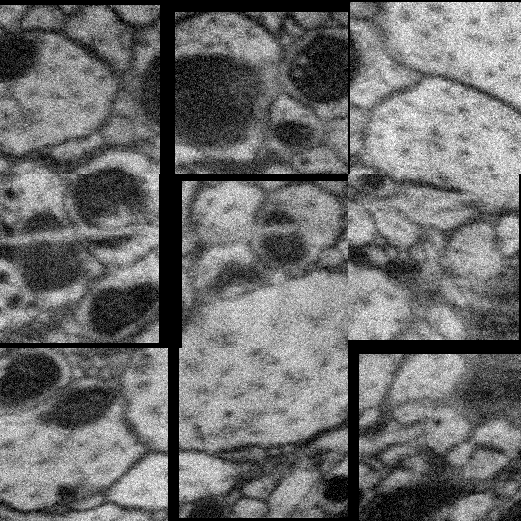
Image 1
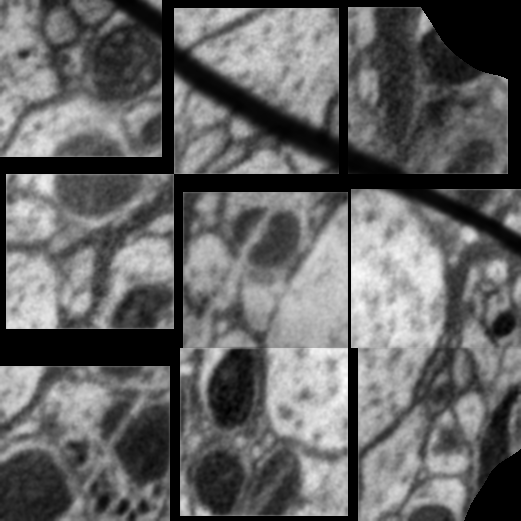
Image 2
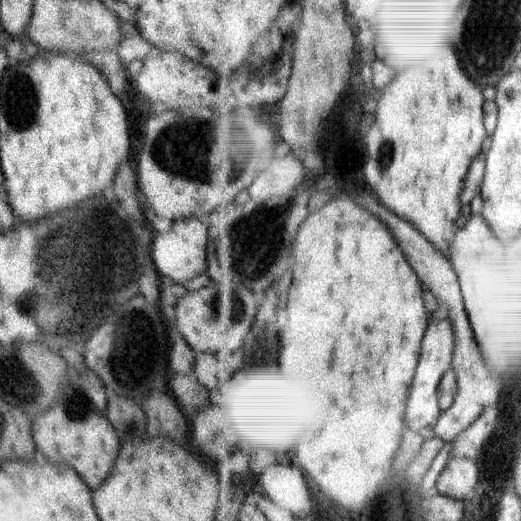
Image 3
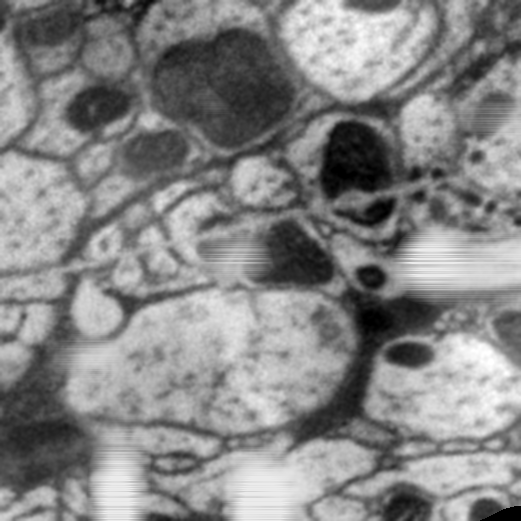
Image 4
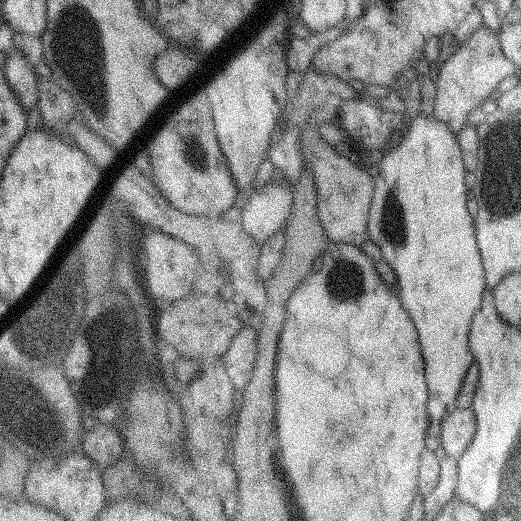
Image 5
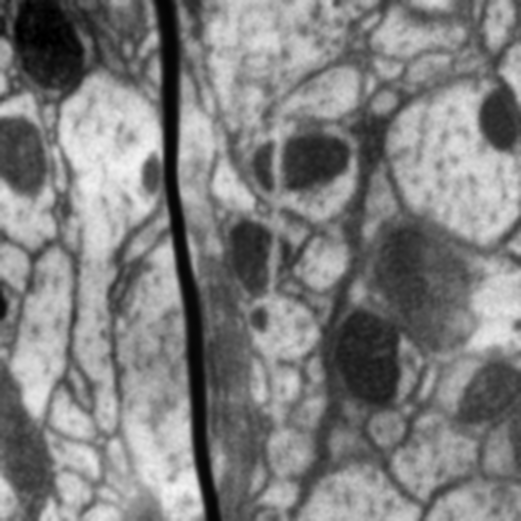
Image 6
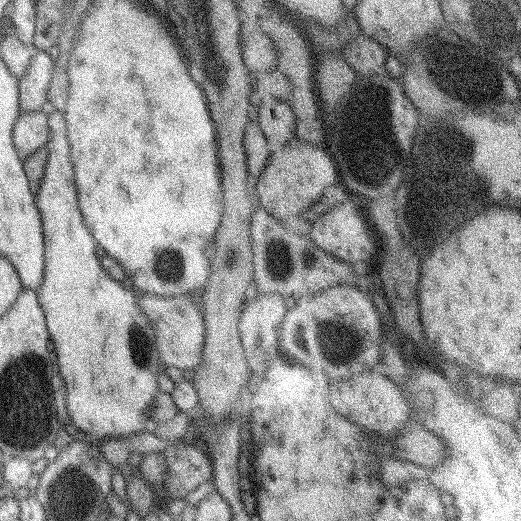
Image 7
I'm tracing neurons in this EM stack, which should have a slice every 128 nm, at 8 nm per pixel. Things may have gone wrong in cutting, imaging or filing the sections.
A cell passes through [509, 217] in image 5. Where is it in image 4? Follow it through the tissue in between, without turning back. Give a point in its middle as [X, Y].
[442, 477]

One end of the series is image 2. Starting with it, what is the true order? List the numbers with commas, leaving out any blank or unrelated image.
2, 1, 4, 3, 6, 7, 5

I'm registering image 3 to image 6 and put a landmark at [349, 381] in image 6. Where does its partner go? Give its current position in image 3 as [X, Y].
[154, 379]

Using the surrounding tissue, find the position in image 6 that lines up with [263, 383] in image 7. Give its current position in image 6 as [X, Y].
[221, 142]

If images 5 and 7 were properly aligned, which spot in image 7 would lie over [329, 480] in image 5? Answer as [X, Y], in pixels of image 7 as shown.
[144, 53]

